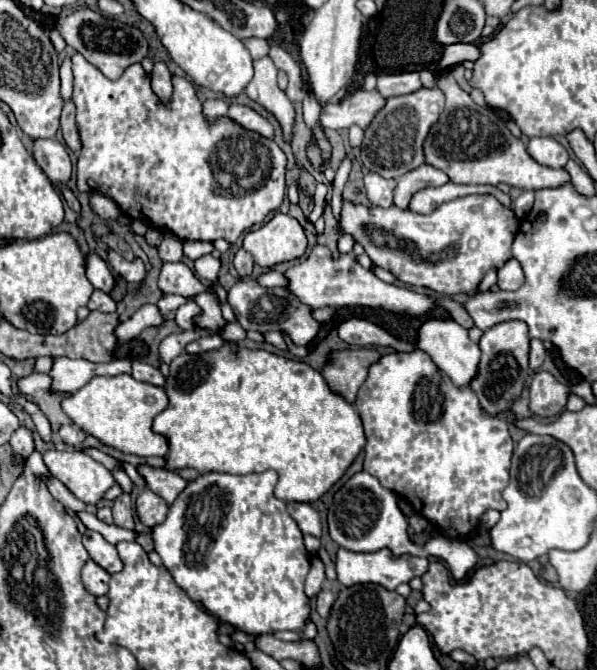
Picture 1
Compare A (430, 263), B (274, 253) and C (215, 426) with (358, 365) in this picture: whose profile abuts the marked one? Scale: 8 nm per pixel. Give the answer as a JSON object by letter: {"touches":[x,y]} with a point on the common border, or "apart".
{"A":"apart","B":"apart","C":{"touches":[334,391]}}

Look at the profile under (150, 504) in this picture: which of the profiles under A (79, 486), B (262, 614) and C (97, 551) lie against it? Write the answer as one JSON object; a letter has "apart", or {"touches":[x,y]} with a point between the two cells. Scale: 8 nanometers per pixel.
{"A":"apart","B":{"touches":[164,520]},"C":"apart"}

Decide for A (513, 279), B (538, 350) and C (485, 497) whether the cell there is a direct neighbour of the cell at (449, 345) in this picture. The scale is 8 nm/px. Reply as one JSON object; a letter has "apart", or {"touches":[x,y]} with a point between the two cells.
{"A":"apart","B":"apart","C":{"touches":[439,368]}}

